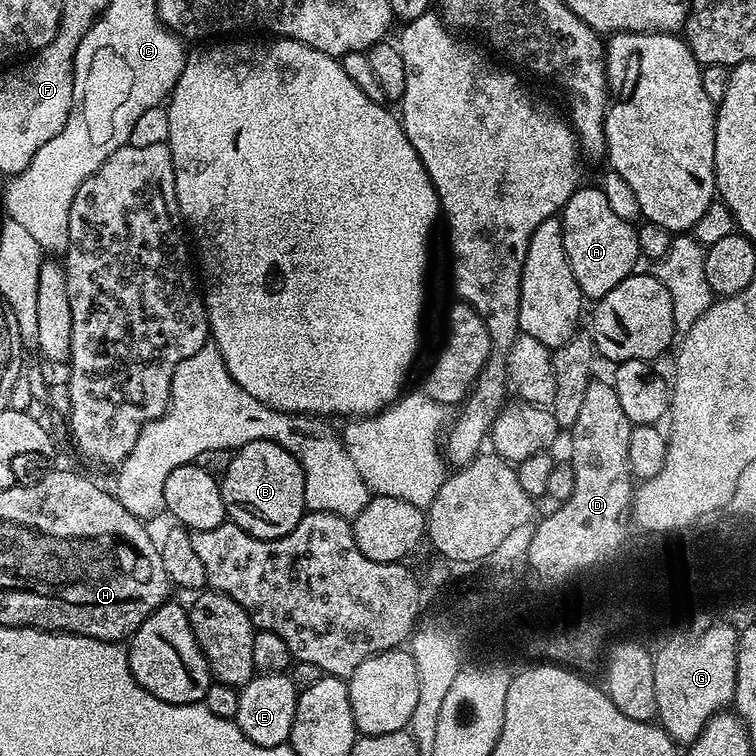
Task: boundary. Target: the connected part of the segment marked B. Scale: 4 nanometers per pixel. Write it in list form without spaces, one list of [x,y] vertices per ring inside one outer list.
[[[273,440],[250,442],[235,449],[219,482],[227,519],[254,538],[273,540],[290,534],[290,530],[294,530],[294,526],[298,526],[304,517],[306,482],[302,466],[294,454]]]

